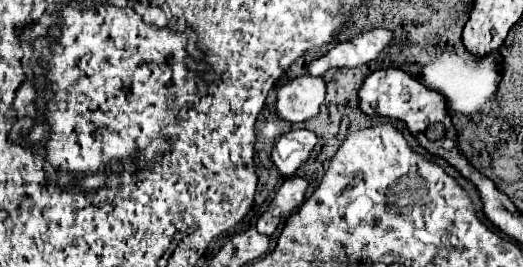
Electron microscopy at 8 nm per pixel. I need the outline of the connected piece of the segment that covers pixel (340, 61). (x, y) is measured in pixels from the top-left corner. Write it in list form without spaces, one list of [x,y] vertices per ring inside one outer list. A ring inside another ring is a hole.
[[[382,28],[362,32],[358,38],[340,42],[328,54],[314,60],[308,72],[314,76],[322,76],[328,68],[356,68],[370,64],[384,52],[384,48],[392,42],[392,38],[394,34]]]

